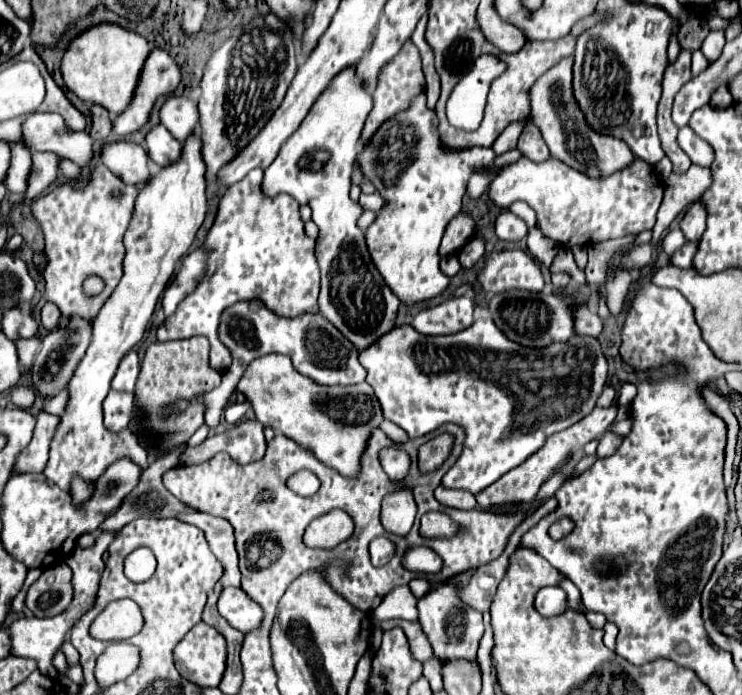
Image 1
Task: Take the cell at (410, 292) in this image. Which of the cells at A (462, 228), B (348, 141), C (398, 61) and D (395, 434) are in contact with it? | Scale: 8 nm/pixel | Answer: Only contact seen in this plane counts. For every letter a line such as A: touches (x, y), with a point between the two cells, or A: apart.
A: touches (444, 233)
B: touches (378, 270)
C: touches (390, 118)
D: apart

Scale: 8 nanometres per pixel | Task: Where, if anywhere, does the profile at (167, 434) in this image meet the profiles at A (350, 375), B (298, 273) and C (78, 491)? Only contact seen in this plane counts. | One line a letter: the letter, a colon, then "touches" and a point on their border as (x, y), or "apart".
A: touches (206, 393)
B: touches (193, 336)
C: apart

